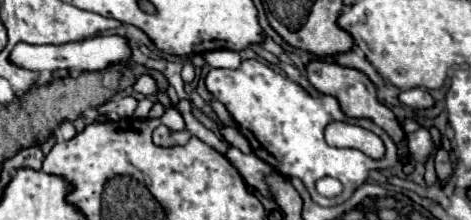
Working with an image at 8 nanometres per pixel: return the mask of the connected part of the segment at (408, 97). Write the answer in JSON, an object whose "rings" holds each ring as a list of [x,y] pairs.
{"rings":[[[411,88],[411,90],[401,92],[399,102],[409,108],[415,108],[415,110],[427,110],[427,108],[433,108],[433,104],[435,104],[431,94],[423,88]]]}

